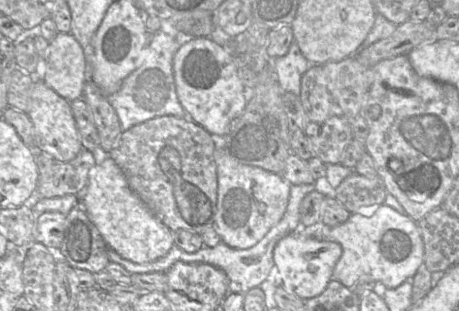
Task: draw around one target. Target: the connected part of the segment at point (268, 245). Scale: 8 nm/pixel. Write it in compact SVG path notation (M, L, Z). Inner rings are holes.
M315 183L291 185L287 209L282 219L274 225L257 244L248 249L232 248L221 242L215 247L204 246L197 252L188 253L174 244L165 256L149 263L139 264L122 258L113 249L108 248L109 261L121 265L131 274L153 272L166 273L166 271L178 261L185 263L206 263L222 269L226 273L229 280L229 292L246 294L250 289L260 287L261 283L263 283L268 277L272 267L275 265L273 251L276 244L282 238L293 233L299 226L301 226L299 214L300 203L308 193L315 189Z

